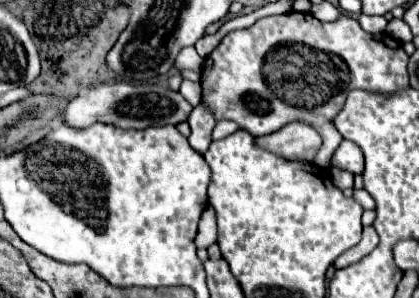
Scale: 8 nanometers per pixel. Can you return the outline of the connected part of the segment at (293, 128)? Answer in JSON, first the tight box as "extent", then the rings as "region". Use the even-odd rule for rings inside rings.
{"extent":[255,122,321,162],"region":[[[291,122],[269,136],[257,138],[255,142],[285,160],[313,162],[321,148],[321,134],[303,122]]]}

